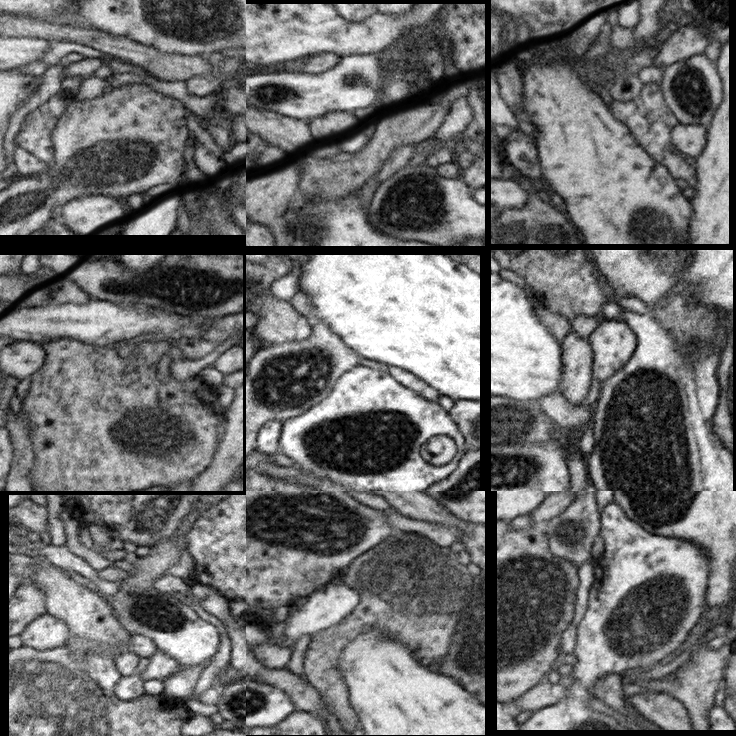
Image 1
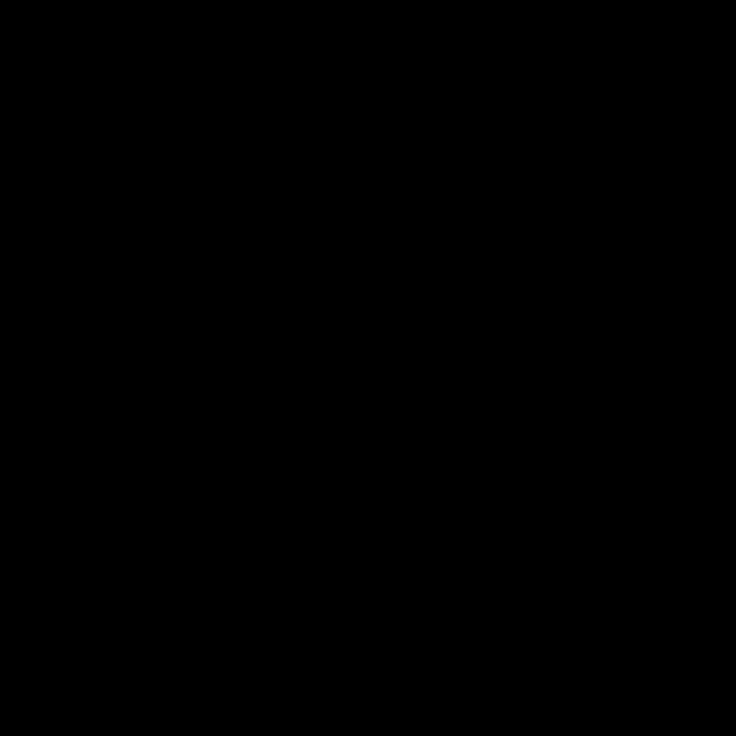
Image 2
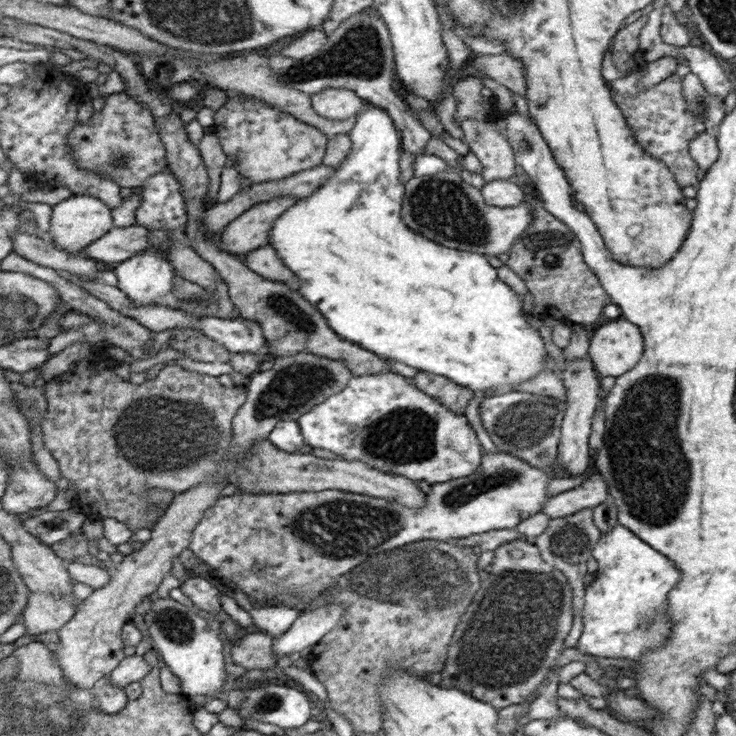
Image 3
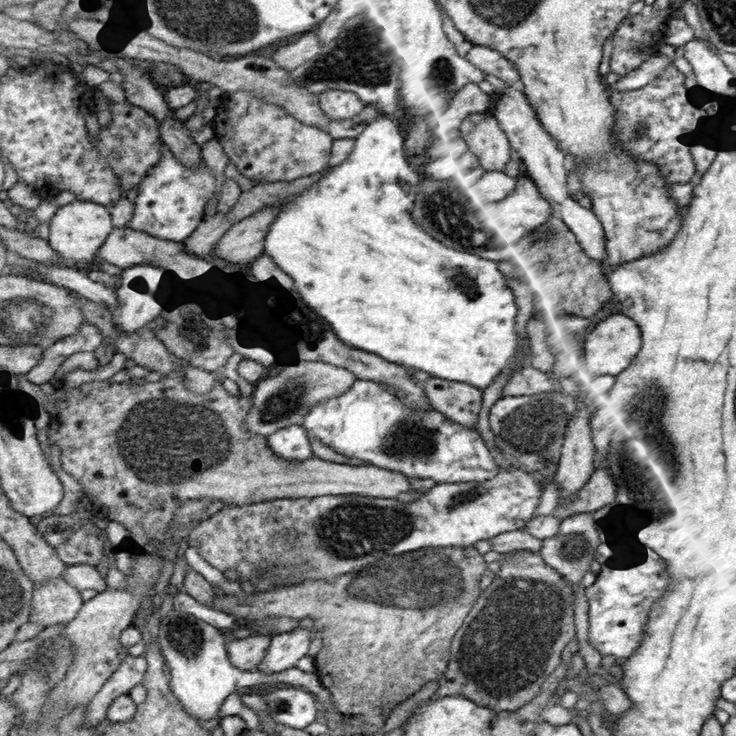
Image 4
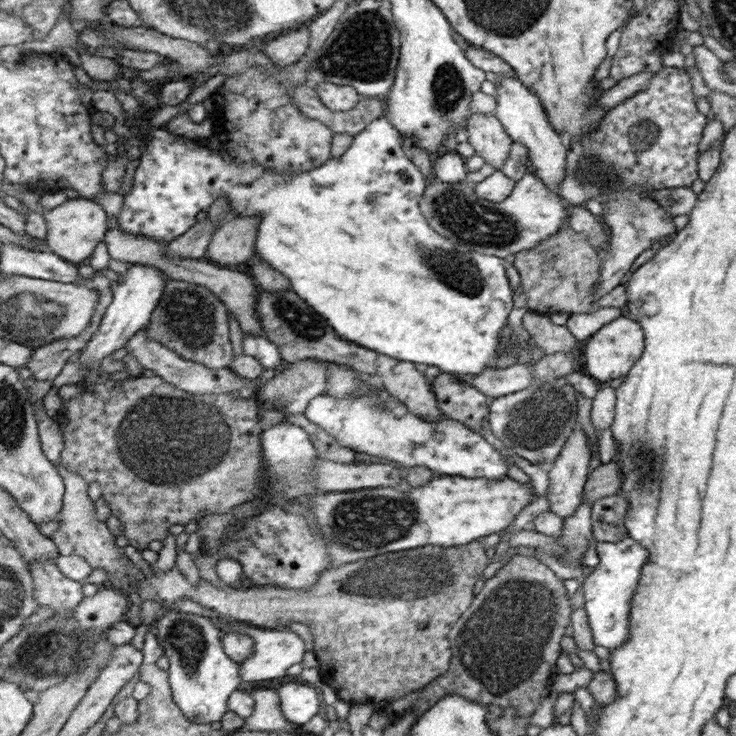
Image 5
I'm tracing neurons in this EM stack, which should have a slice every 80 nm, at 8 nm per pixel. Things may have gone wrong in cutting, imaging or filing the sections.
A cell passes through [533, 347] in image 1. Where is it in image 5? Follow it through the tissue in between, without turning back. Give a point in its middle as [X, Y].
[350, 237]

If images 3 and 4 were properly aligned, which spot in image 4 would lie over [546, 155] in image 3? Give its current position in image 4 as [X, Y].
[544, 151]

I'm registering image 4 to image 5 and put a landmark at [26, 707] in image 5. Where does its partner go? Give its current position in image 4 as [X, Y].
[28, 711]

